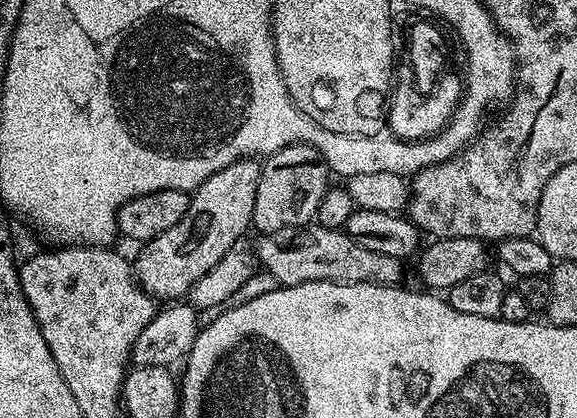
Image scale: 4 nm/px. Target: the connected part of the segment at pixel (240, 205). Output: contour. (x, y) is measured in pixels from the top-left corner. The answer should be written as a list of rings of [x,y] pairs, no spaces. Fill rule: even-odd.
[[[258,158],[250,159],[232,159],[225,169],[213,173],[197,190],[190,192],[191,200],[189,209],[185,209],[185,217],[173,225],[173,229],[165,229],[161,237],[153,237],[148,243],[142,244],[138,248],[139,256],[133,259],[133,270],[135,278],[139,281],[139,286],[144,291],[148,291],[156,300],[162,301],[179,301],[182,297],[190,296],[193,285],[225,257],[225,253],[236,250],[239,238],[246,233],[247,227],[252,226],[251,218],[253,217],[253,201],[257,197],[257,185],[259,184],[259,172],[261,163]]]

